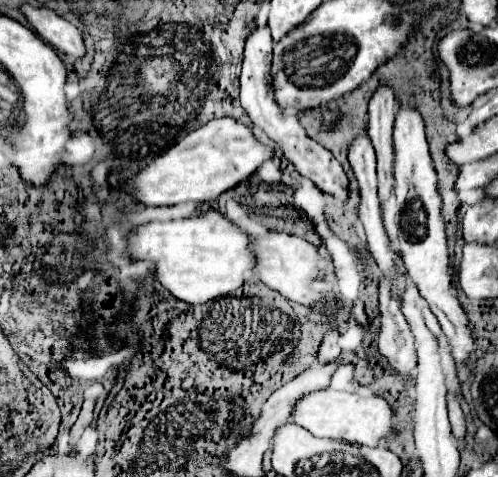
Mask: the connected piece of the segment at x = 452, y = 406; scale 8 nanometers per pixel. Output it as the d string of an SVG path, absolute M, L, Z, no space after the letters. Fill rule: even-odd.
M453 397L449 401L449 421L451 421L451 427L453 427L453 435L459 441L463 441L465 439L465 419L463 419L463 411L461 411L457 397Z

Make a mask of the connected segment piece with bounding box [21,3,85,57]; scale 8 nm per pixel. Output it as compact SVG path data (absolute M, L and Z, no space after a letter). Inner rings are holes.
M25 3L21 7L21 13L27 17L27 21L37 31L37 35L43 41L47 41L51 47L55 47L67 55L73 55L73 57L85 55L81 31L75 25L71 25L69 21L65 21L63 17L59 17L53 9L33 7L33 5Z

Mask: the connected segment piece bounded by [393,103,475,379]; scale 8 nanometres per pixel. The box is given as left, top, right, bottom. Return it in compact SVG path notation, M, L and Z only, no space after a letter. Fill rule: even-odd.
M401 103L395 125L393 125L393 145L395 145L395 205L397 205L397 227L399 227L399 251L407 269L407 275L417 283L419 293L429 303L431 311L439 319L443 335L449 341L451 355L457 365L459 379L467 379L471 369L465 367L465 359L475 351L475 341L467 325L467 317L451 291L449 275L449 253L445 239L445 223L441 217L441 197L437 193L437 173L429 157L429 147L425 141L425 125L421 113L409 105Z

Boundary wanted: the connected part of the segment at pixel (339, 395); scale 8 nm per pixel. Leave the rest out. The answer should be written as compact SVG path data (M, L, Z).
M319 389L313 393L305 393L291 411L291 417L297 425L313 433L315 437L333 437L345 439L361 445L379 445L385 447L385 437L391 433L393 413L385 399L381 397L363 397L357 393Z

